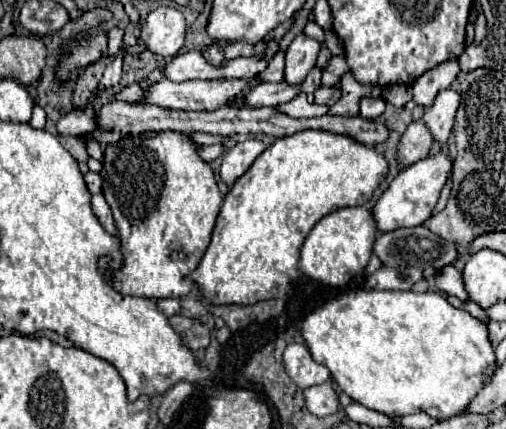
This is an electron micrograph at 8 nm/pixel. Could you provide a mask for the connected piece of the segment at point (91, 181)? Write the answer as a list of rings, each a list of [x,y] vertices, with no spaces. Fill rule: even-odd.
[[[88,172],[88,174],[84,176],[84,180],[86,180],[86,186],[88,186],[88,190],[90,190],[92,194],[102,194],[102,178],[100,178],[98,174]]]

